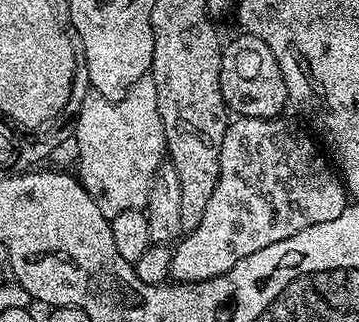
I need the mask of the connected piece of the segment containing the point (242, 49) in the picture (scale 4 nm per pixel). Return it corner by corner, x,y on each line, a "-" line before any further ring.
240,36
221,50
219,87
223,91
225,108
237,117
280,118
285,105
290,104
289,88
283,79
283,71
279,71
279,63
263,39

